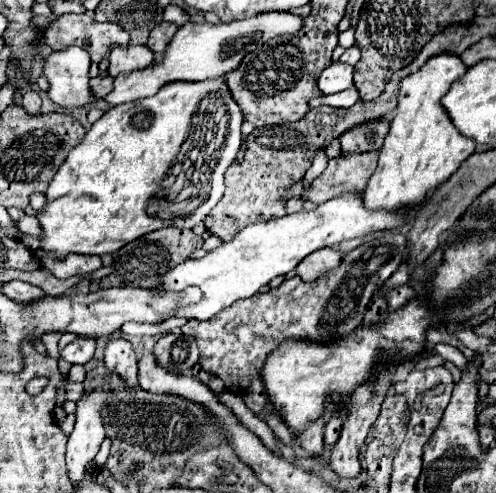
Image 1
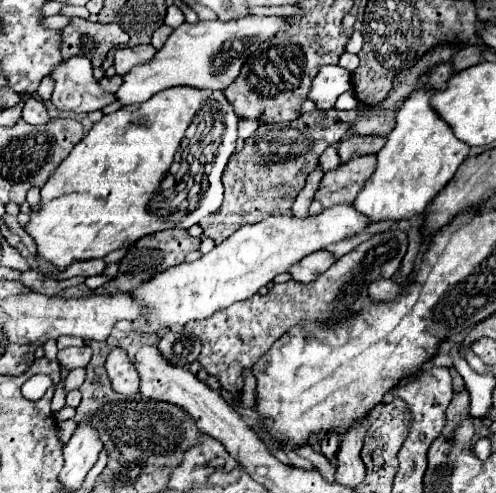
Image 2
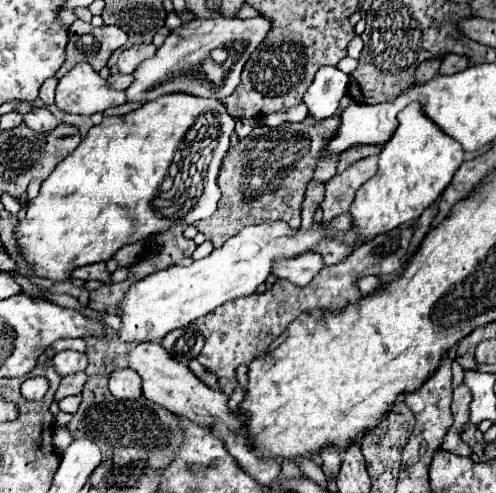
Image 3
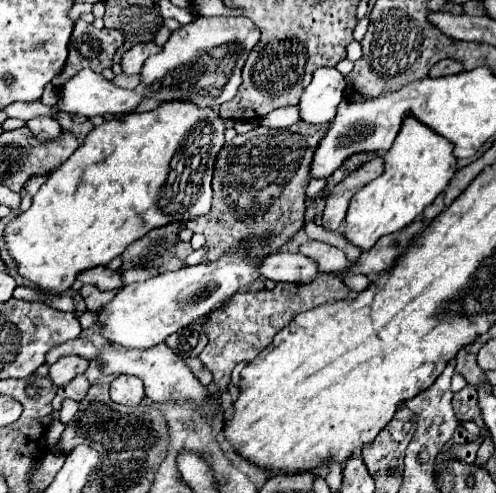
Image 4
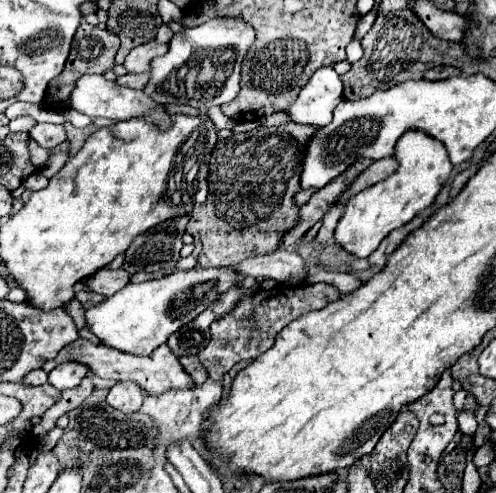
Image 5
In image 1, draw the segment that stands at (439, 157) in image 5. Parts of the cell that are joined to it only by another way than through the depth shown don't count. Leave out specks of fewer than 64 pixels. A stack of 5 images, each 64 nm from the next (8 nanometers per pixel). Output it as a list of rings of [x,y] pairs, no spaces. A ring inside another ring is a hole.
[[[438,54],[438,56],[428,58],[426,64],[418,72],[408,74],[400,80],[400,96],[398,96],[396,114],[390,122],[390,132],[380,148],[378,168],[372,174],[368,186],[364,188],[366,208],[370,208],[370,210],[380,210],[380,208],[396,210],[400,206],[416,206],[422,200],[426,200],[442,182],[446,182],[468,156],[474,154],[476,140],[462,136],[458,132],[458,128],[452,124],[446,108],[442,108],[442,102],[440,102],[442,96],[450,90],[452,82],[456,82],[466,70],[468,68],[458,54]]]

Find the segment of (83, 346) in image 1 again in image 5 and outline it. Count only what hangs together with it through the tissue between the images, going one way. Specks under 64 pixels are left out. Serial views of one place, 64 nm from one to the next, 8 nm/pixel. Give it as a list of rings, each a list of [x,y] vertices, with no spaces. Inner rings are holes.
[[[66,360],[64,364],[58,364],[50,374],[48,374],[48,382],[58,388],[58,390],[66,390],[66,388],[74,388],[80,384],[80,380],[86,376],[88,368],[84,368],[84,364],[76,364],[72,360]]]

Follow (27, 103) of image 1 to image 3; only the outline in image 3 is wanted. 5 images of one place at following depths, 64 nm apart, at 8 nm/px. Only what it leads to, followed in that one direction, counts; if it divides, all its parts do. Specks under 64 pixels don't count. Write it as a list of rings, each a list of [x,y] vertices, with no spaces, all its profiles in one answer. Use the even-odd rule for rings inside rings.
[[[34,106],[24,114],[24,124],[36,132],[50,132],[58,126],[58,120],[48,112],[46,106]]]

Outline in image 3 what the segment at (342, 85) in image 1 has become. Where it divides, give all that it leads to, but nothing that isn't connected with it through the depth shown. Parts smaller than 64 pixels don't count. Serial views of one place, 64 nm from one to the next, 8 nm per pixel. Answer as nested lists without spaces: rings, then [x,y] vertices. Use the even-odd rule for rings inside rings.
[[[322,66],[308,92],[304,94],[304,104],[308,106],[308,114],[316,120],[324,120],[332,116],[338,108],[340,98],[348,92],[348,74],[344,74],[336,66]]]

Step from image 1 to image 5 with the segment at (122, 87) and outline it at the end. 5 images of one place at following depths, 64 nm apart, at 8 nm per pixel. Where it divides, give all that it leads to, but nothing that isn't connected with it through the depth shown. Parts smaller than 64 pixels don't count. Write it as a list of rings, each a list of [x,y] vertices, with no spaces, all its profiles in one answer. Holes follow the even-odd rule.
[[[212,18],[200,26],[184,28],[172,36],[168,52],[152,60],[150,80],[142,92],[164,106],[188,104],[200,112],[222,106],[234,100],[240,90],[240,66],[254,40],[254,28],[240,18]]]

